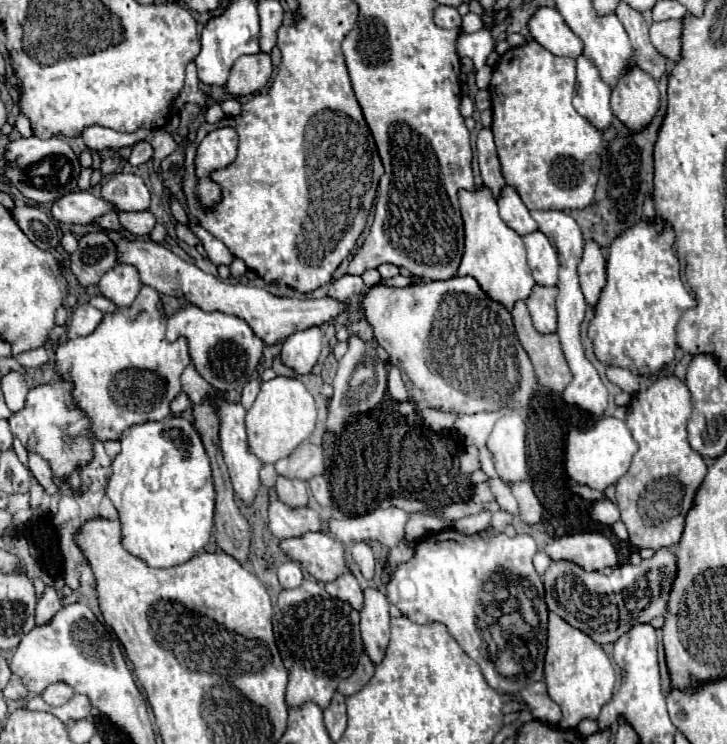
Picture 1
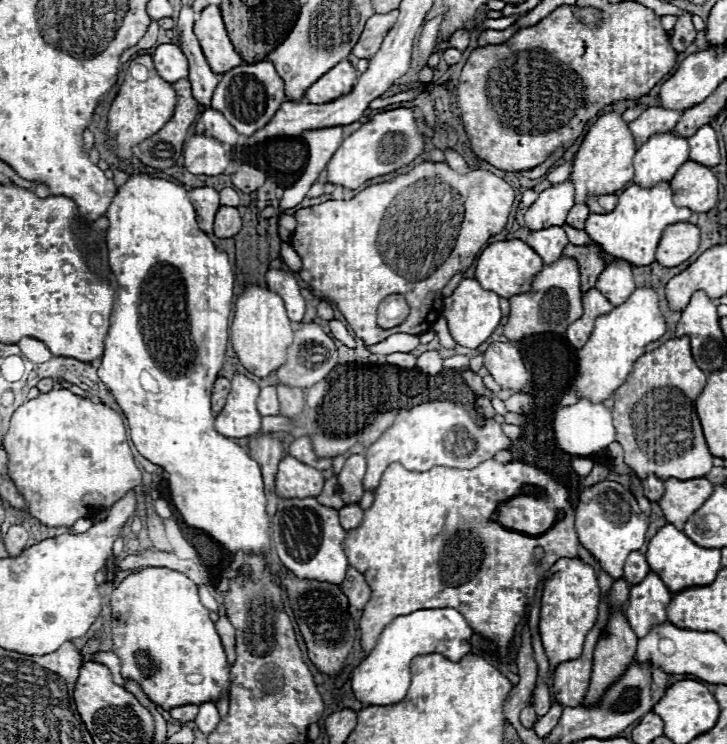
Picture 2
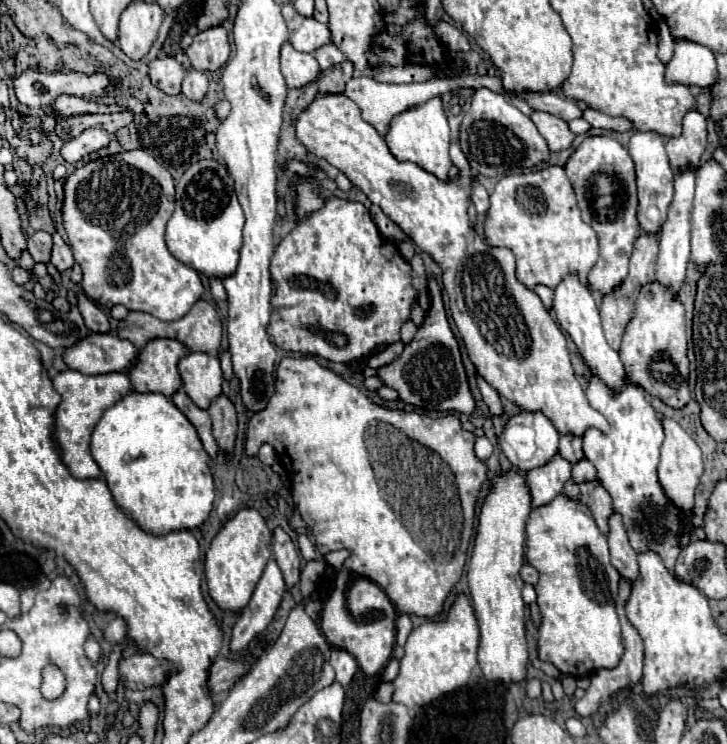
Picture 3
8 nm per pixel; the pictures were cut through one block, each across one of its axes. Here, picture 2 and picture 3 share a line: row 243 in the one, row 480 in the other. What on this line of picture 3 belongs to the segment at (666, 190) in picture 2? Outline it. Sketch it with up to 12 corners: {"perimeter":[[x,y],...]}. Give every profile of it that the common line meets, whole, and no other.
{"perimeter":[[590,378],[608,420],[582,438],[630,546],[672,572],[684,530],[656,474],[664,440],[642,388],[612,396]]}

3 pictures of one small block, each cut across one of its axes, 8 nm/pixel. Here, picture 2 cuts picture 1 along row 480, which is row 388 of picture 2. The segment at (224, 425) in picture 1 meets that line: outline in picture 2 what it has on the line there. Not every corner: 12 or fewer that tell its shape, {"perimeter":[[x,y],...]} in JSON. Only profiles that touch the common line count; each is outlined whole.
{"perimeter":[[234,376],[228,402],[216,430],[228,438],[256,434],[260,386]]}

